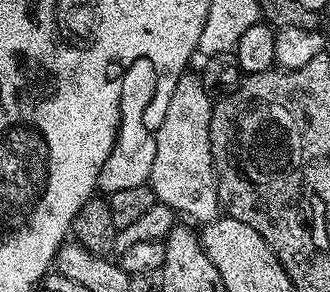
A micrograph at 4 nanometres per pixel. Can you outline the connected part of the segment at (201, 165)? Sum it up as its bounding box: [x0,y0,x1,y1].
[148,73,219,225]

